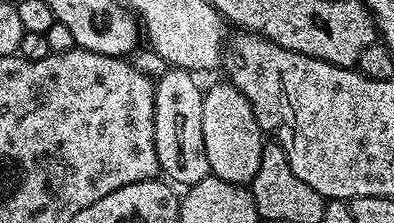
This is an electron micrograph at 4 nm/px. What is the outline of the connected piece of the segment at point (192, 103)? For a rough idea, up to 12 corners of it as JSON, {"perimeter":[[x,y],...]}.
{"perimeter":[[187,69],[155,78],[160,173],[187,187],[212,172],[204,89]]}

